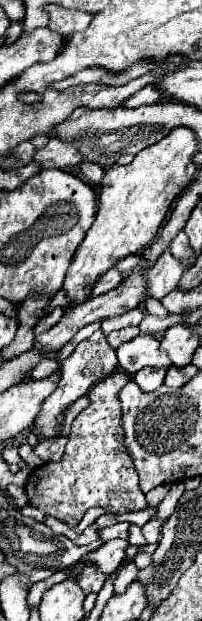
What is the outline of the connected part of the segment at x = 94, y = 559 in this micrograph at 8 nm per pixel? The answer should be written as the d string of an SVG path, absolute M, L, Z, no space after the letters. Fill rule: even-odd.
M108 540L98 550L82 556L82 562L94 564L98 568L98 572L110 576L124 562L124 558L126 558L126 552L124 552L126 546L128 546L128 540Z

